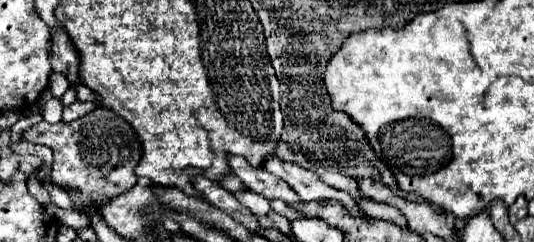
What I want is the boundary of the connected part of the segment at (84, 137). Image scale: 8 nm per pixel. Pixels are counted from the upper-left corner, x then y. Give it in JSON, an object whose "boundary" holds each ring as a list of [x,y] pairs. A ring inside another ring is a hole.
{"boundary":[[[51,98],[40,108],[43,119],[47,122],[38,122],[22,132],[22,138],[32,144],[44,144],[52,150],[54,162],[50,172],[50,182],[70,192],[72,208],[84,216],[88,210],[102,214],[100,204],[108,202],[124,192],[128,192],[136,184],[134,168],[140,162],[140,142],[134,130],[124,122],[120,116],[96,106],[84,118],[74,122],[62,121],[63,104],[60,98]],[[51,123],[51,124],[48,124]],[[58,123],[58,124],[55,124]],[[90,126],[90,132],[88,132]]]}

